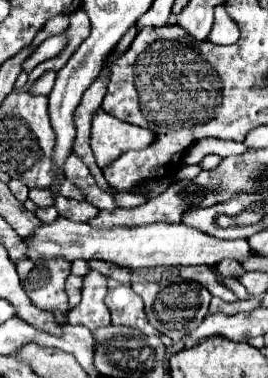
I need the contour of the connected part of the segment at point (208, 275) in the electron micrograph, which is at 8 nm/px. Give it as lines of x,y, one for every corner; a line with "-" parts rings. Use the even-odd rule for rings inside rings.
205,265
203,267
181,267
181,277
183,279
189,279
189,281
201,283
205,289
209,289
211,295
221,297
227,303
233,303
235,301
233,291
229,287
225,287
221,283
221,279
209,267
205,267

